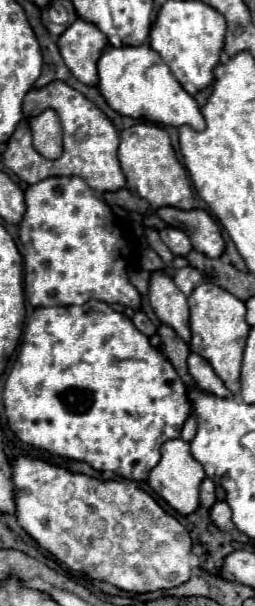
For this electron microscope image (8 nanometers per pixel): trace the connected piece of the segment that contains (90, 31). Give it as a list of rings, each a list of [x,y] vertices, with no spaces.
[[[77,18],[57,38],[57,46],[73,76],[87,86],[97,86],[97,60],[107,46],[105,34],[91,22]]]

